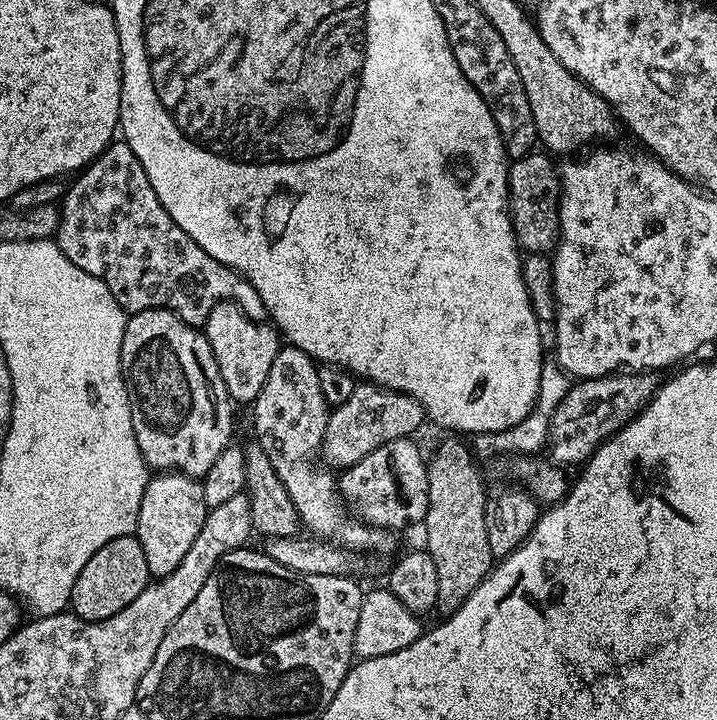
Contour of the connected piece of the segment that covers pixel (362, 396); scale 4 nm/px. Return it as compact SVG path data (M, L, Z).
M371 382L357 383L354 394L350 394L350 398L346 398L346 402L342 402L342 406L332 408L328 413L328 429L324 435L324 440L320 443L319 455L324 456L323 463L332 470L343 470L351 468L362 458L366 458L366 454L370 454L370 450L378 450L378 446L386 446L386 442L394 442L398 438L412 438L417 434L416 431L426 424L424 415L424 407L414 398L410 398L401 392L395 392L389 388L383 388L381 384L373 384Z

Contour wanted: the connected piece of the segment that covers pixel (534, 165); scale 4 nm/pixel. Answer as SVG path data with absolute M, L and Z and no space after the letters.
M534 150L530 155L511 161L508 165L508 210L512 214L516 243L525 253L551 253L560 238L560 177L557 165L552 165L551 159L553 160L551 155Z

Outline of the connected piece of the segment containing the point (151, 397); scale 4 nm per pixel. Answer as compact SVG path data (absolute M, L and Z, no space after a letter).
M147 308L133 312L124 325L120 365L134 422L134 438L138 438L138 450L142 450L142 458L148 463L149 469L157 473L180 472L184 476L202 478L217 460L218 454L222 454L222 450L226 450L234 440L234 404L228 399L218 362L214 362L214 350L210 350L210 342L204 337L203 331L182 322L182 318L168 308Z

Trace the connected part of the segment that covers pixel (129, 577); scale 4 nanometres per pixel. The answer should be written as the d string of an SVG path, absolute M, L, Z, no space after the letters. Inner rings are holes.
M135 535L114 538L114 542L106 542L86 566L82 566L82 574L78 574L78 582L74 582L74 590L70 601L70 608L83 620L105 620L118 610L130 606L142 590L150 583L146 554L142 554L142 546Z

